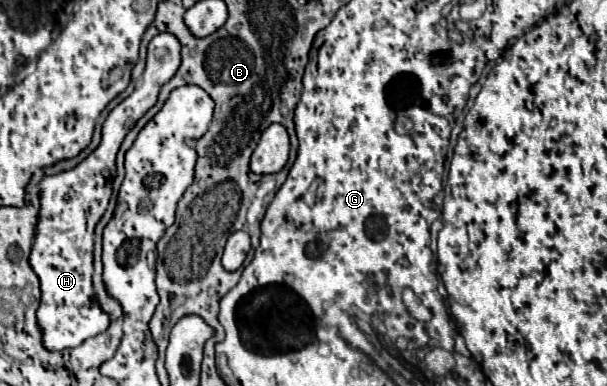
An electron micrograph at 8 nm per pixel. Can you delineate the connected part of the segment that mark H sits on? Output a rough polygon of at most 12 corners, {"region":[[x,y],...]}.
{"region":[[161,33],[143,85],[75,169],[43,177],[29,265],[47,351],[109,327],[93,297],[93,231],[115,155],[181,63]]}

